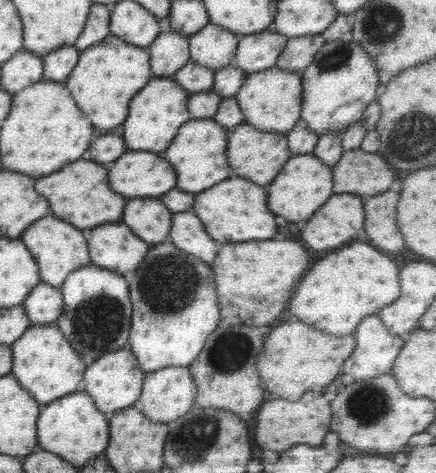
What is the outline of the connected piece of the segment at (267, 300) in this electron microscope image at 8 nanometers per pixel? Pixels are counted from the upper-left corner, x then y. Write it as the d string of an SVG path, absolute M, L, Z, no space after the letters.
M292 240L228 243L218 251L211 264L211 269L214 273L221 319L230 320L232 325L266 326L274 322L286 310L296 282L300 282L302 274L306 274L306 270L308 270L308 252L304 246L300 246L298 242L292 242Z

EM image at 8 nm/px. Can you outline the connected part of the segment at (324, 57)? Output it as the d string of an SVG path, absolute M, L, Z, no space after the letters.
M351 35L325 42L300 75L303 86L301 119L306 128L317 135L343 132L352 123L361 122L366 107L377 100L380 91L374 59L353 41Z

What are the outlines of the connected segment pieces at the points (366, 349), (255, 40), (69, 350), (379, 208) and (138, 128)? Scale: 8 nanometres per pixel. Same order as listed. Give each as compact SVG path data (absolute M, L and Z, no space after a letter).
M378 315L363 318L352 335L355 338L354 353L342 365L341 374L350 374L354 380L367 380L384 373L390 374L398 353L402 351L405 337L392 334Z
M271 29L240 37L232 64L248 74L272 68L287 39Z
M56 324L31 326L10 347L12 369L9 374L41 407L81 390L87 365Z
M383 192L368 198L364 202L366 224L364 230L372 246L382 250L384 254L392 254L404 248L402 234L396 226L396 204L398 192Z
M154 76L150 79L130 102L130 112L124 122L122 134L126 148L162 155L167 146L171 146L171 140L174 140L178 129L192 119L187 105L189 95L190 93L171 77Z

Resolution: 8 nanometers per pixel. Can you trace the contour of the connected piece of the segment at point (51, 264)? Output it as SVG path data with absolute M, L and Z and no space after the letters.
M54 216L39 218L33 222L20 236L20 240L27 246L35 258L40 280L44 284L59 288L74 270L91 264L88 250L87 233L79 228L74 228L68 222L62 222Z

